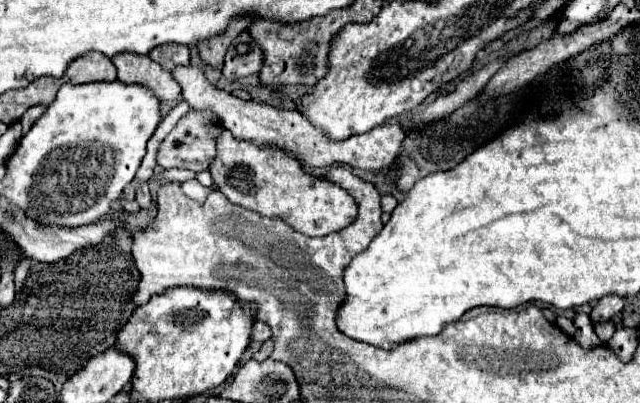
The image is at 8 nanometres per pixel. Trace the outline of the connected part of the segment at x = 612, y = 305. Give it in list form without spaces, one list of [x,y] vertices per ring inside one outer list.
[[[602,297],[596,307],[590,313],[590,321],[592,325],[602,323],[602,321],[610,321],[614,317],[614,313],[622,311],[624,307],[624,299],[622,297]]]

